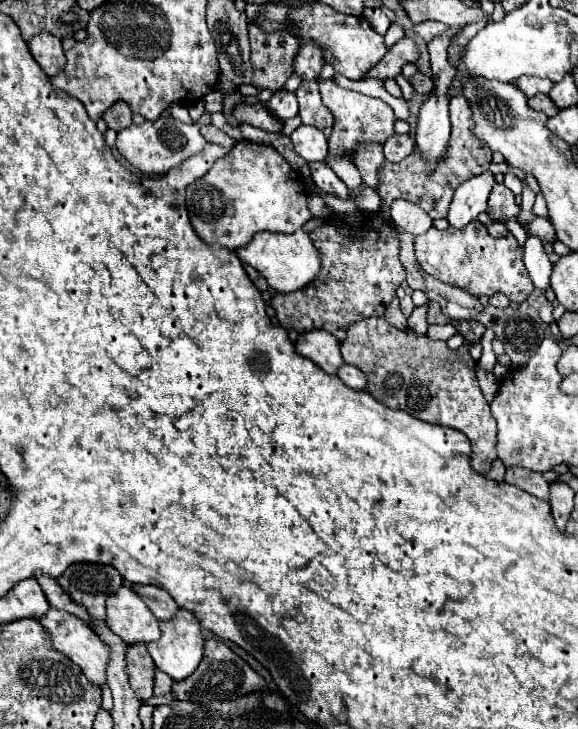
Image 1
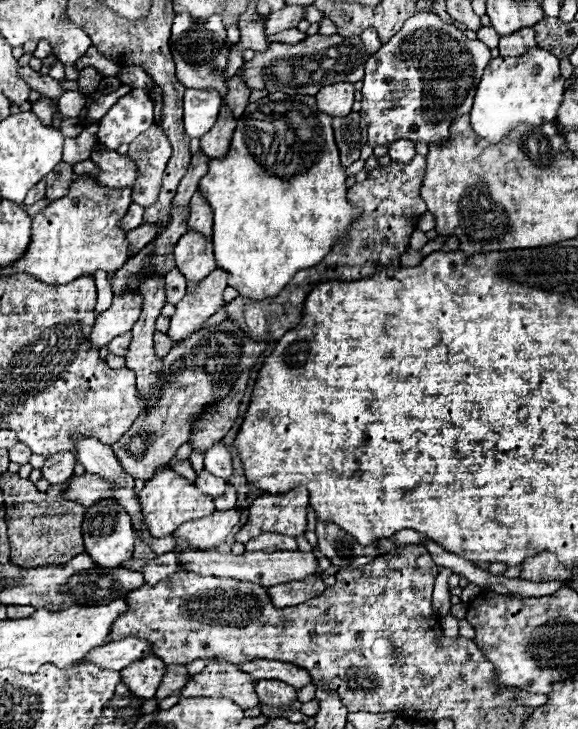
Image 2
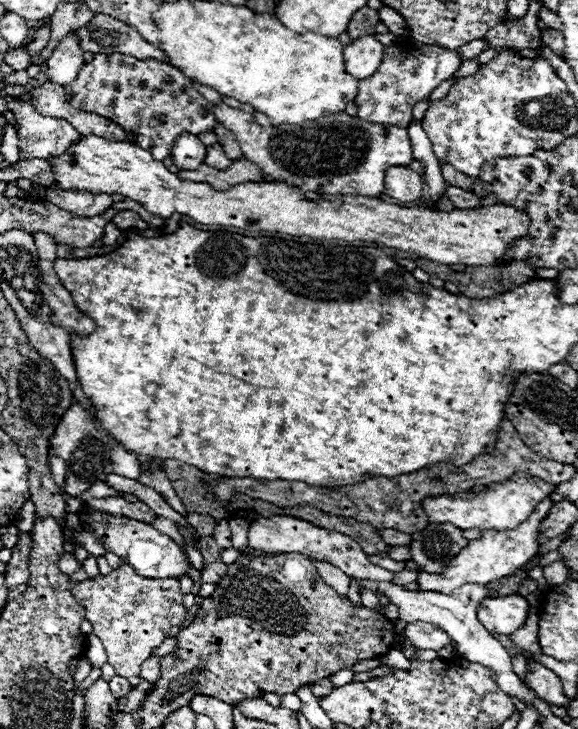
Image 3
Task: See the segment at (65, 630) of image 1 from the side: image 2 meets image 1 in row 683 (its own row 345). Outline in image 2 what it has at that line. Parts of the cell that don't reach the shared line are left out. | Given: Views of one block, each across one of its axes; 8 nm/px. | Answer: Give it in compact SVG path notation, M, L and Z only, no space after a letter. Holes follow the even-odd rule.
M130 292L114 298L112 306L96 316L96 324L90 334L90 344L102 348L112 338L132 330L134 322L140 316L140 308L142 308L142 296L138 292Z

